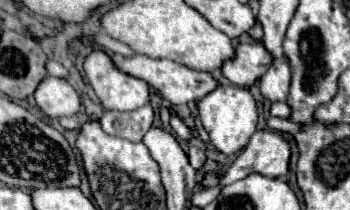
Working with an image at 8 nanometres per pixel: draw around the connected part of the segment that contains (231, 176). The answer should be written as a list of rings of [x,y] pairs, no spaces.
[[[256,131],[248,145],[240,151],[238,159],[224,171],[218,191],[238,179],[248,177],[248,173],[258,171],[268,177],[284,177],[290,167],[292,145],[276,131]]]

